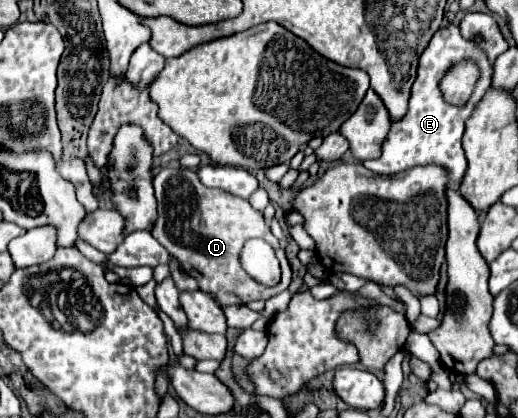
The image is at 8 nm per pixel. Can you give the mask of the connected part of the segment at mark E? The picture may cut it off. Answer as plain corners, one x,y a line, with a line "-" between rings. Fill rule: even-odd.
454,24
440,28
432,36
426,52
422,52
422,56
420,56
418,76
412,86
412,96
410,96
410,104
408,104
408,116
404,116
404,120
400,120
400,124
394,124
390,128
390,134
386,136
386,140
382,144
382,156
378,160
366,160
366,162
362,162
362,166
372,170
378,176
394,176
394,174
404,172
414,166
438,164
438,166
446,166
444,170
448,170
450,180
460,184
464,178
464,172
468,168
468,160
466,160
464,148
462,148
464,120
474,110
474,104
484,96
490,82
492,82
492,66
486,60
486,54
478,48
478,44
472,40
464,40
460,34
460,28
-
462,60
472,60
478,66
480,76
478,76
478,82
474,86
470,100
464,106
454,106
444,100
444,94
440,90
440,80
446,76
446,72
450,68
454,68

